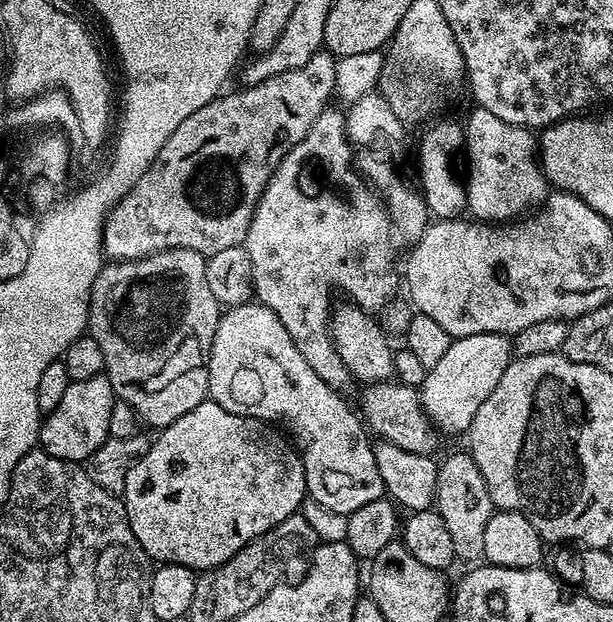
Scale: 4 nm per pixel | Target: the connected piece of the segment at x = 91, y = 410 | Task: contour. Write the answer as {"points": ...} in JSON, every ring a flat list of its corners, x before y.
{"points":[[102,373,90,380,69,381,60,403,47,411,40,423,39,445,50,456,77,464,87,463,88,457,110,437,110,412,117,401,116,386]]}

